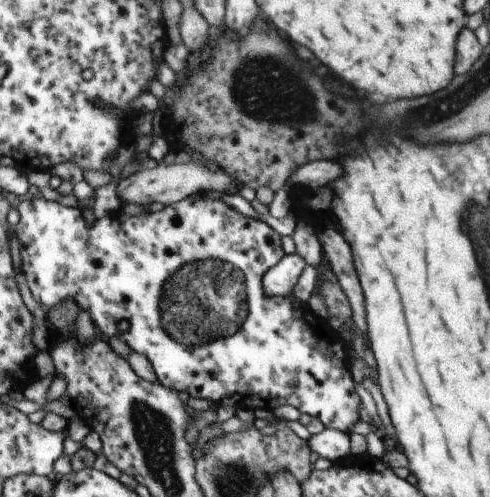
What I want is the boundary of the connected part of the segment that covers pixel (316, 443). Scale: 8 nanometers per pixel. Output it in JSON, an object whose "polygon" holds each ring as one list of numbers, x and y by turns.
{"polygon":[[325,429,312,435,308,440,318,456,325,457,335,464,351,459,351,436,337,429]]}

